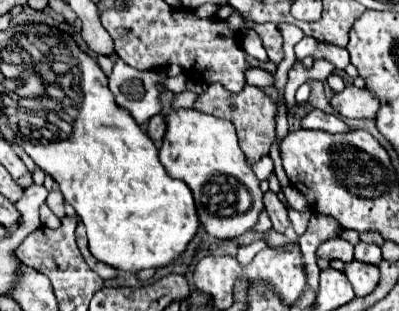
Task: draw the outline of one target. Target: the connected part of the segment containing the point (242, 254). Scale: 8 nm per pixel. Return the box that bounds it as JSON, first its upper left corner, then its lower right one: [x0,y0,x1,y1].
[236,239,268,266]

